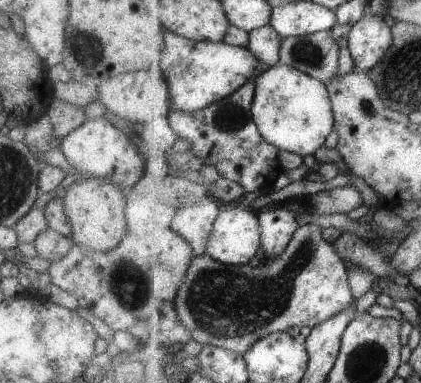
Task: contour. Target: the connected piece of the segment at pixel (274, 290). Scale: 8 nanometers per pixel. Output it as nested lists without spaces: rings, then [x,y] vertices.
[[[302,225],[293,235],[291,243],[284,254],[270,259],[261,266],[253,265],[228,265],[212,259],[207,254],[193,257],[189,265],[188,274],[184,283],[181,283],[177,293],[176,310],[179,320],[192,339],[198,343],[212,345],[247,355],[248,351],[267,335],[285,331],[290,327],[309,327],[311,329],[321,326],[341,314],[349,311],[355,305],[355,295],[351,291],[351,283],[345,261],[337,254],[336,248],[323,237],[323,229],[317,225]]]

